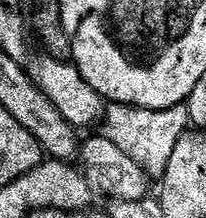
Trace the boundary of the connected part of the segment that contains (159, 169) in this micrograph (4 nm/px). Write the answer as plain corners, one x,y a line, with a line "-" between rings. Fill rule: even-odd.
110,104
103,113
103,136
115,143
119,151
125,151
150,179
164,177
167,167
171,163
171,151
175,151
175,143
190,128
188,104
167,107
163,111
151,111
150,109
137,109
133,105

